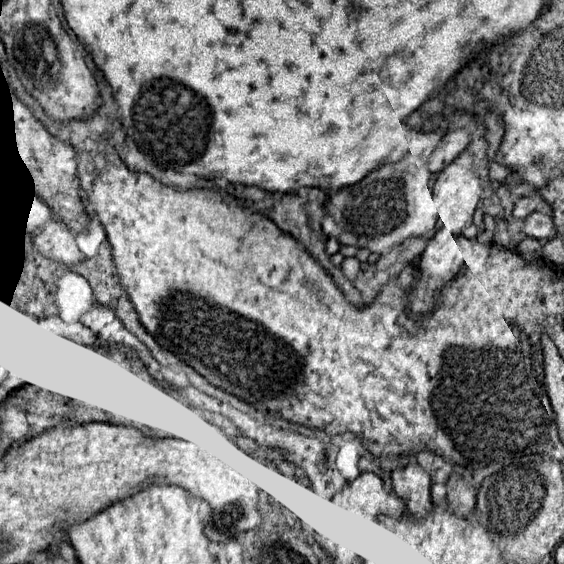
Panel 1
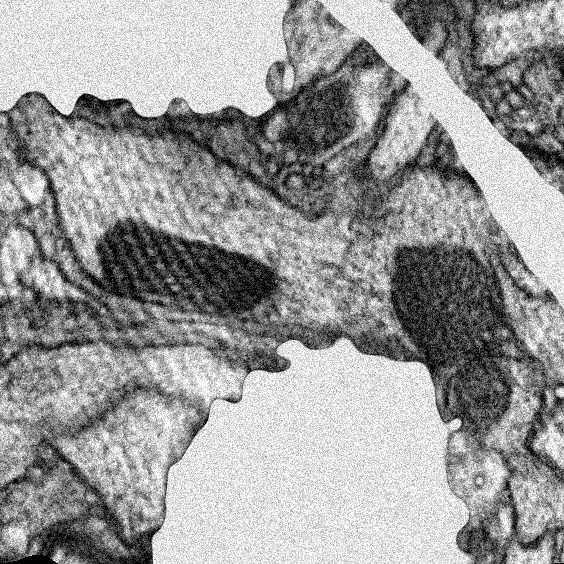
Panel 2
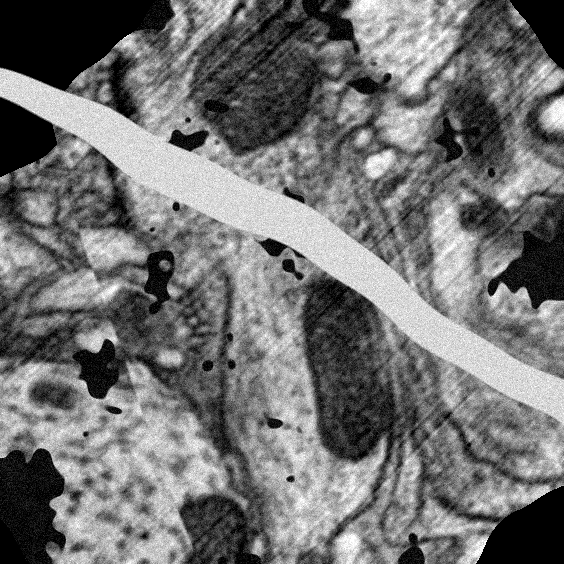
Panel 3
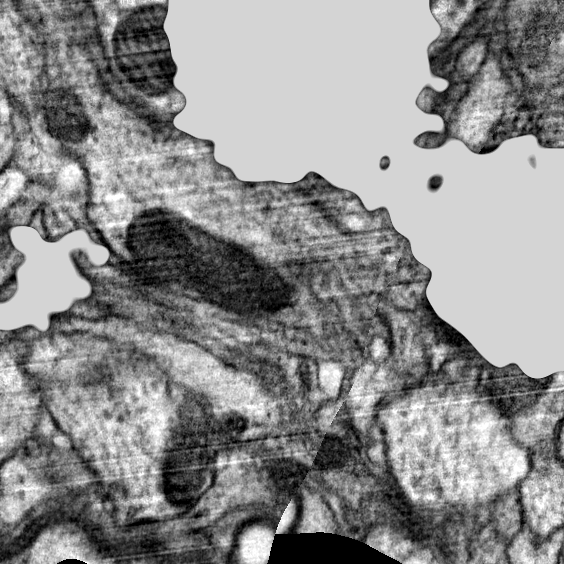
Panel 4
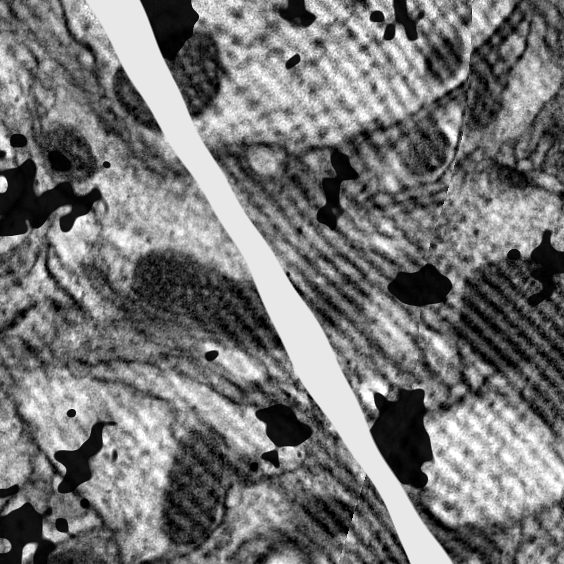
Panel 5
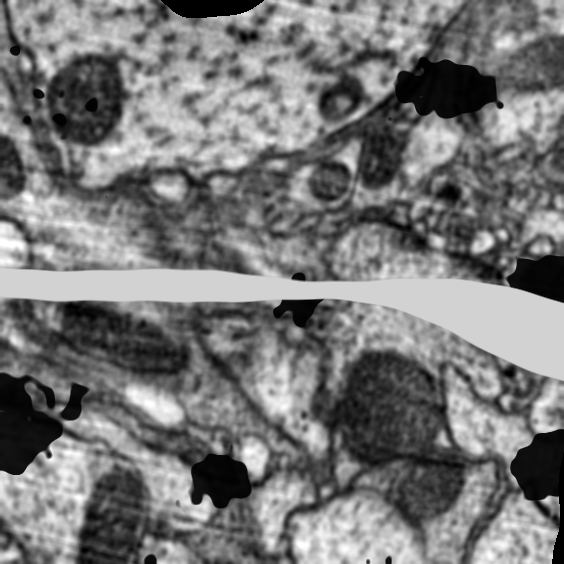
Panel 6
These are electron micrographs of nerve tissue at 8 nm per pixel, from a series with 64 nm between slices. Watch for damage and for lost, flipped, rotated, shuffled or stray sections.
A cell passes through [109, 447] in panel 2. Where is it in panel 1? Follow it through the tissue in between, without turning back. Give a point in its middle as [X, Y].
[149, 548]

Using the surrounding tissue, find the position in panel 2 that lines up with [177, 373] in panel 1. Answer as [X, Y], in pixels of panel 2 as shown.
[132, 311]

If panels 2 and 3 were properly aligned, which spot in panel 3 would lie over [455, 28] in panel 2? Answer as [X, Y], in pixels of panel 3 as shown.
[41, 308]

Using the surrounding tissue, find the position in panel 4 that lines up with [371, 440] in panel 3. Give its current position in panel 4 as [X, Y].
[135, 248]

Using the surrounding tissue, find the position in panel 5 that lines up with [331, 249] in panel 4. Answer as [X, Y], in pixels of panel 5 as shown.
[367, 270]

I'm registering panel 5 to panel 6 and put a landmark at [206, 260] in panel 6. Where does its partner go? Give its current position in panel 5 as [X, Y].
[304, 234]

